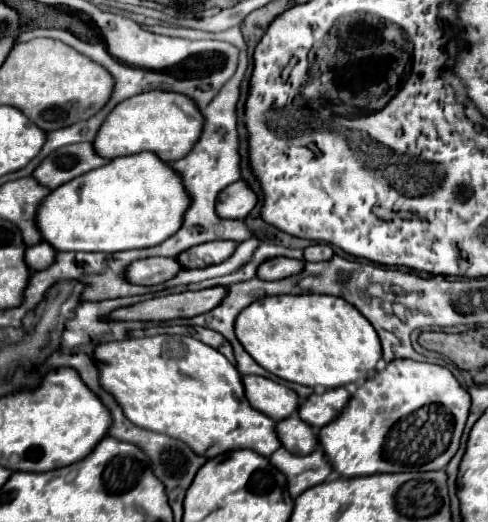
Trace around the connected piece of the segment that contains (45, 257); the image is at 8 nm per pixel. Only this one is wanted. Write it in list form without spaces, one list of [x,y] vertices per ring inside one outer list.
[[[47,242],[35,244],[33,248],[25,250],[25,264],[31,270],[43,270],[43,268],[51,266],[53,260],[55,260],[55,250]]]

